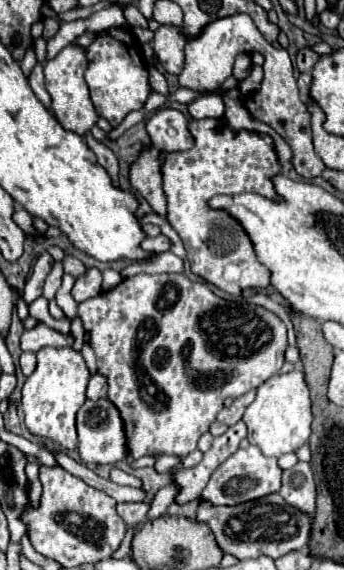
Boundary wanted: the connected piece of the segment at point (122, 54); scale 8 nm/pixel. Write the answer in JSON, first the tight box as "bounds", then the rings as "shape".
{"bounds":[85,28,151,128],"shape":[[[115,28],[115,38],[103,32],[87,48],[89,68],[85,72],[85,80],[91,90],[91,100],[93,100],[97,114],[107,118],[113,124],[113,128],[115,124],[121,124],[129,112],[141,110],[151,94],[149,72],[143,62],[143,56],[139,48],[133,44],[133,38],[127,34],[131,32],[121,30],[121,28]]]}

